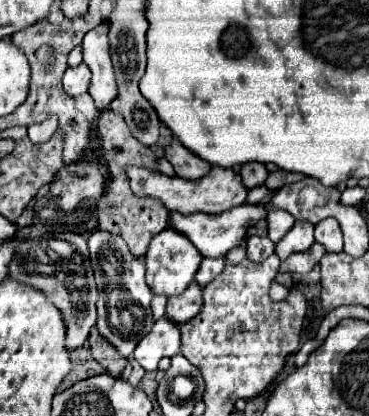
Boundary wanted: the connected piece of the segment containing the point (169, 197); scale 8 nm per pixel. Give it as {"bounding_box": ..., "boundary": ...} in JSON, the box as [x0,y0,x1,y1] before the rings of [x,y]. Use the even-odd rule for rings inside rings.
{"bounding_box":[127,165,249,215],"boundary":[[[213,165],[213,169],[209,171],[209,175],[205,175],[205,179],[197,179],[197,181],[189,181],[189,179],[181,179],[181,177],[167,177],[163,173],[153,173],[153,171],[141,169],[141,167],[131,167],[127,173],[131,179],[133,193],[157,197],[165,203],[165,207],[169,207],[171,211],[181,211],[183,215],[191,215],[191,213],[217,215],[217,213],[229,211],[237,205],[243,205],[247,199],[247,193],[249,193],[249,189],[243,185],[243,179],[237,171],[217,167],[217,165]]]}

